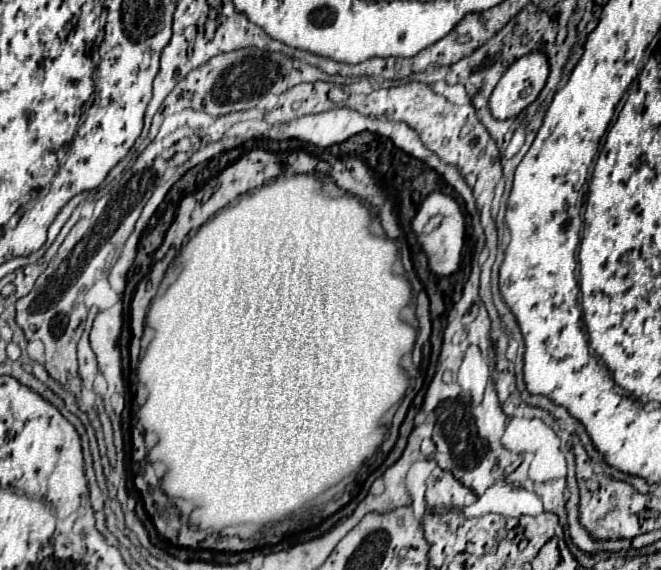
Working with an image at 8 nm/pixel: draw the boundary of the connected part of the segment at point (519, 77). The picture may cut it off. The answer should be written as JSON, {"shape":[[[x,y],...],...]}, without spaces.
{"shape":[[[529,54],[529,58],[521,58],[521,62],[509,66],[509,70],[501,76],[501,82],[497,82],[491,92],[491,116],[497,120],[515,118],[539,96],[547,76],[549,62],[543,54]]]}

